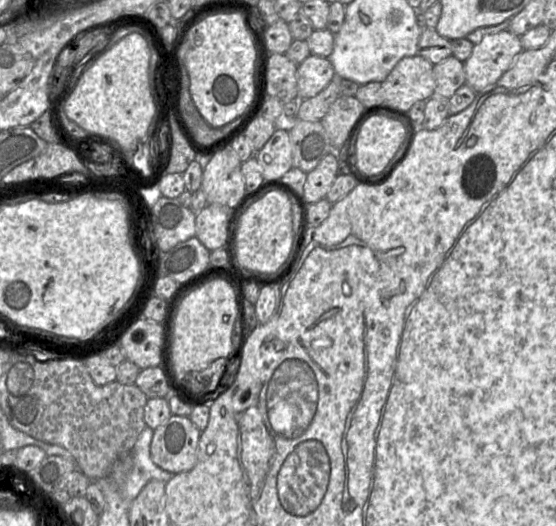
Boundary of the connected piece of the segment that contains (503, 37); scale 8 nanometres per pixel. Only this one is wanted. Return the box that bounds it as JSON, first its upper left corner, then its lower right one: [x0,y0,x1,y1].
[464,30,522,93]

